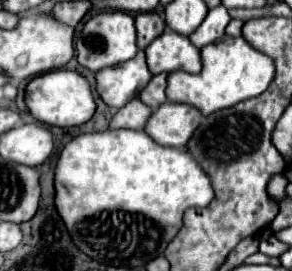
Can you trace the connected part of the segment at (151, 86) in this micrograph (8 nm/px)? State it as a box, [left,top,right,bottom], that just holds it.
[138,74,168,110]

